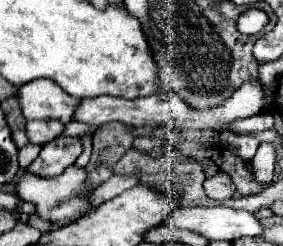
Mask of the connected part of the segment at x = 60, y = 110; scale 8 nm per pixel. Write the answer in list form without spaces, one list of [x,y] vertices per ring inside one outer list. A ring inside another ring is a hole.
[[[48,79],[22,85],[18,99],[26,121],[58,119],[64,125],[74,119],[74,111],[80,105],[78,99],[68,97],[68,93],[64,93],[54,81]]]

